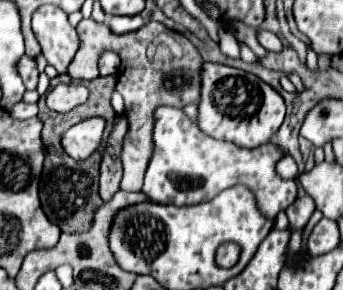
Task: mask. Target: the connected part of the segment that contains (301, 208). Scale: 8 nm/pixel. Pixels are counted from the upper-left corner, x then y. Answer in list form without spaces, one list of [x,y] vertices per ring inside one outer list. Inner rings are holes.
[[[309,195],[299,197],[295,203],[291,203],[291,205],[287,207],[287,211],[285,211],[287,217],[289,217],[289,225],[291,225],[291,229],[297,231],[299,227],[305,227],[313,211],[315,211],[315,203],[311,201]]]

